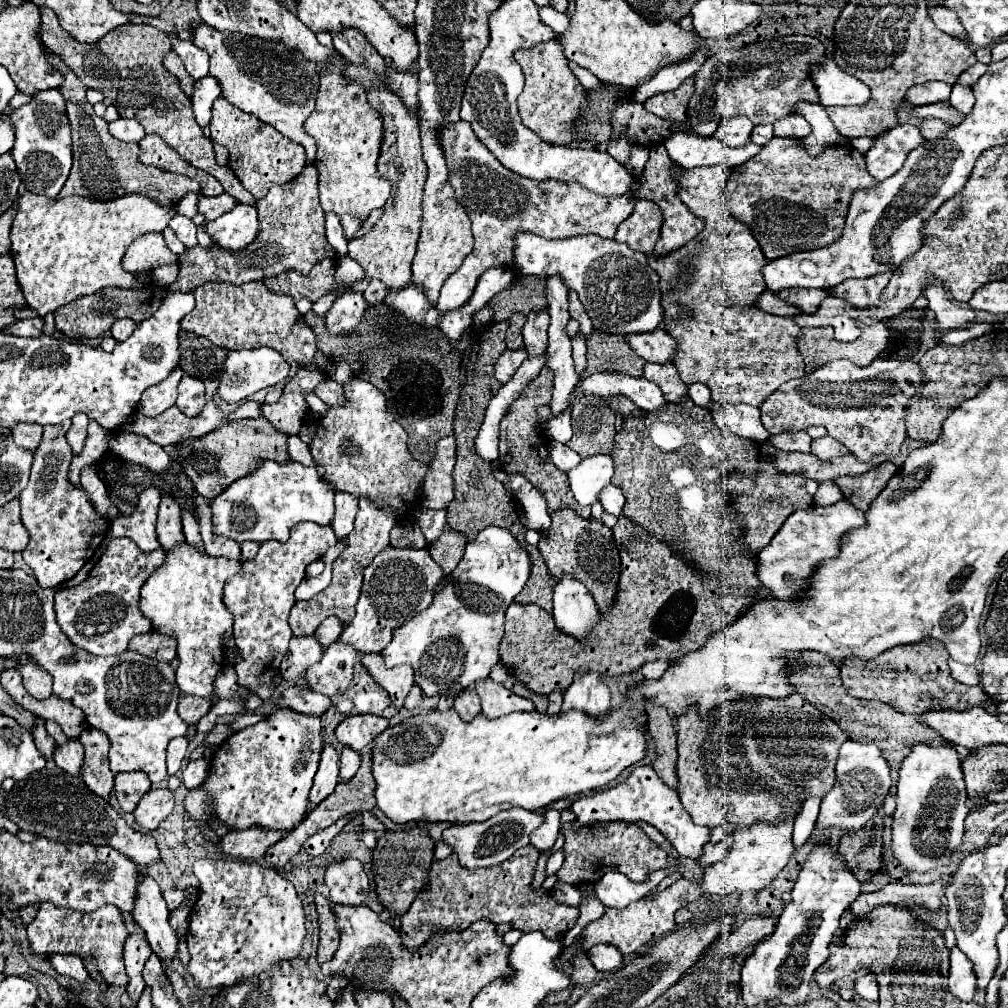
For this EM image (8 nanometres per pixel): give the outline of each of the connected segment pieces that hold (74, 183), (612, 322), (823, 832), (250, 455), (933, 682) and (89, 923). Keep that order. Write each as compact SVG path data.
M47 50L49 62L65 76L59 90L67 100L67 114L71 122L71 136L73 136L73 168L71 174L57 196L83 196L93 200L111 200L121 198L127 194L145 194L157 200L163 208L173 208L183 194L199 192L199 184L187 176L163 172L159 168L141 164L139 160L139 144L135 142L121 142L109 134L107 122L93 114L93 106L85 98L85 84L55 56Z
M523 232L515 236L515 262L521 274L561 276L565 286L579 294L595 330L627 336L653 332L663 324L665 308L661 304L659 276L649 268L647 256L631 250L627 244L593 234L545 240Z
M848 739L840 747L837 760L837 780L835 780L835 786L831 788L831 792L821 800L821 810L819 810L819 818L815 822L811 840L825 842L825 840L833 840L835 832L839 834L839 838L843 834L859 832L865 826L865 822L881 808L891 786L889 764L881 756L881 750L873 744L859 744Z
M263 416L251 418L251 420L225 422L217 430L205 434L203 438L177 444L175 464L193 482L193 486L197 488L197 494L213 500L233 480L249 474L259 458L261 460L269 458L275 462L287 462L289 460L287 458L287 436L279 434Z
M927 640L917 646L897 646L889 652L881 652L881 656L873 660L845 660L841 664L843 686L849 696L863 700L879 700L889 704L893 710L903 714L921 714L933 712L933 708L949 708L949 710L965 710L973 706L985 708L989 714L999 716L997 704L985 696L983 688L971 688L951 678L947 666L949 654L939 640Z
M41 904L35 920L27 926L27 938L35 954L51 962L55 954L73 954L81 960L91 958L101 978L113 986L127 986L129 976L125 974L123 944L125 944L125 922L119 908L103 906L91 914L81 914L71 908L57 908L53 904Z

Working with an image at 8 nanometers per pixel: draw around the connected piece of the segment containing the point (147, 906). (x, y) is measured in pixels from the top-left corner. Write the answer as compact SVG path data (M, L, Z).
M139 874L133 920L145 930L147 942L157 956L171 960L177 952L177 936L169 926L169 908L159 884L149 874Z

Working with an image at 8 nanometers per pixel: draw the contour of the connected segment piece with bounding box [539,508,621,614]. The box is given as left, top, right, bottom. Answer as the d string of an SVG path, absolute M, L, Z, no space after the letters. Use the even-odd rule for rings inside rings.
M569 508L553 512L551 518L551 528L543 530L539 540L539 552L543 554L551 576L555 580L561 580L561 576L573 576L575 580L583 582L593 594L599 612L605 614L615 604L617 584L621 576L621 558L613 540L613 532L593 518L585 520L577 516Z

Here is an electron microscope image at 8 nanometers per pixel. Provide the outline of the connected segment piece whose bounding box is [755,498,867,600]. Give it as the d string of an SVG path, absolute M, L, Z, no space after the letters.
M845 498L839 502L821 508L813 506L807 510L797 510L791 514L781 530L773 536L773 540L759 550L755 564L757 564L757 576L761 584L771 592L773 598L777 600L795 600L801 594L807 592L811 584L811 576L817 568L817 562L825 558L835 558L841 552L841 536L849 528L859 528L865 526L867 518L861 510L853 508Z

